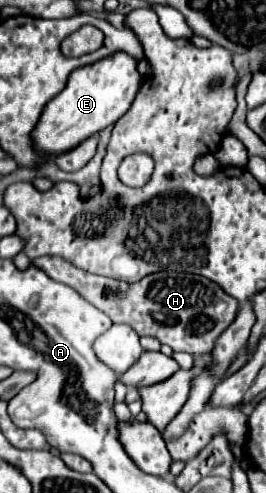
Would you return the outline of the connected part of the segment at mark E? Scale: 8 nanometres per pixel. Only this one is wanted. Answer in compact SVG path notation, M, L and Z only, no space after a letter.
M114 52L94 64L76 68L68 76L66 88L46 104L38 126L34 128L34 148L38 154L56 156L78 146L84 138L98 134L102 128L114 124L130 104L134 102L136 92L140 90L144 78L136 70L138 60L126 52Z

